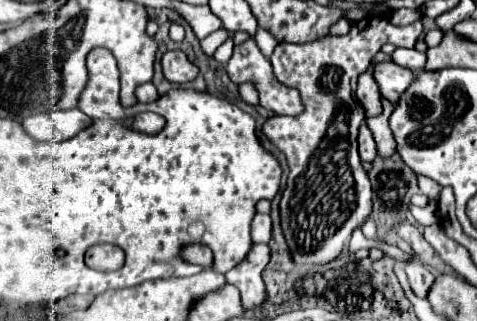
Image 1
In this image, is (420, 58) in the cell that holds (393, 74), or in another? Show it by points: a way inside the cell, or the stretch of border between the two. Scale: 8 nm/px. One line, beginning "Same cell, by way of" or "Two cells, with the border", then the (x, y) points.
Two cells, with the border (391, 60), (394, 60), (398, 65), (401, 65), (402, 67), (412, 69), (412, 71), (415, 71), (416, 73)

